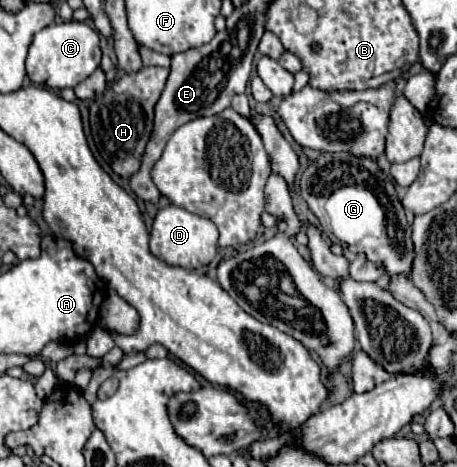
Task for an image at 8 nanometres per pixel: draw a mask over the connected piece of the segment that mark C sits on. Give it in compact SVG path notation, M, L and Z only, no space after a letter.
M71 20L45 26L33 36L27 54L27 76L31 78L33 84L43 84L53 90L75 88L81 80L85 80L95 72L99 62L101 62L101 50L97 30L87 26L85 22Z

